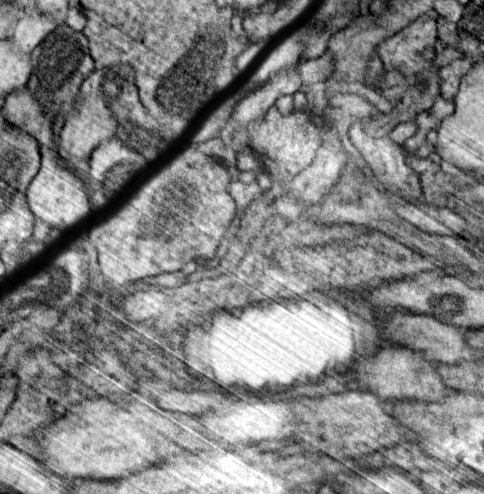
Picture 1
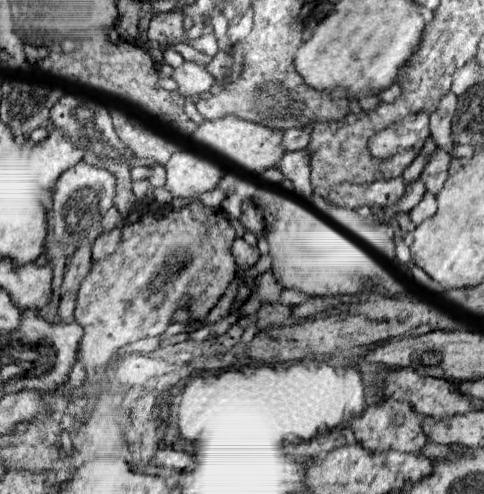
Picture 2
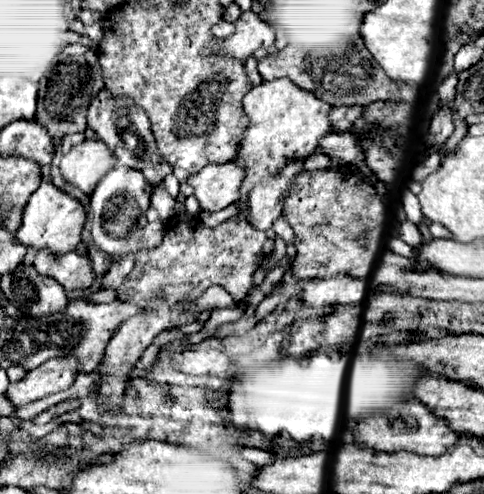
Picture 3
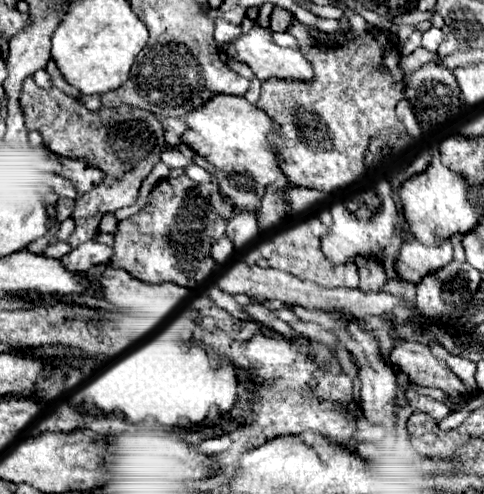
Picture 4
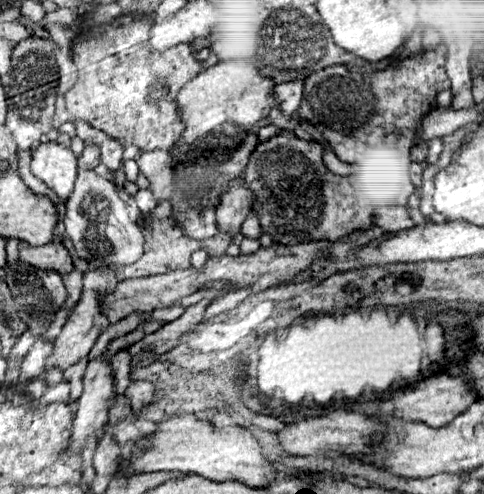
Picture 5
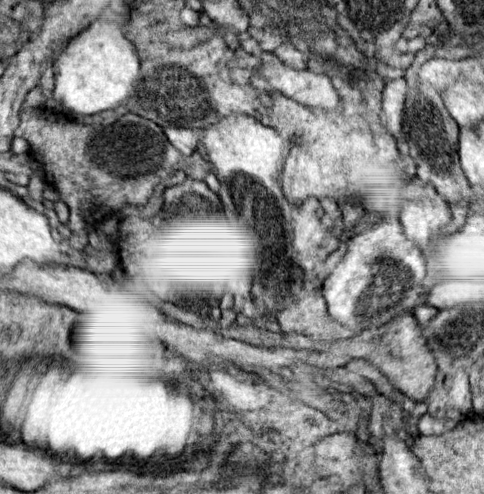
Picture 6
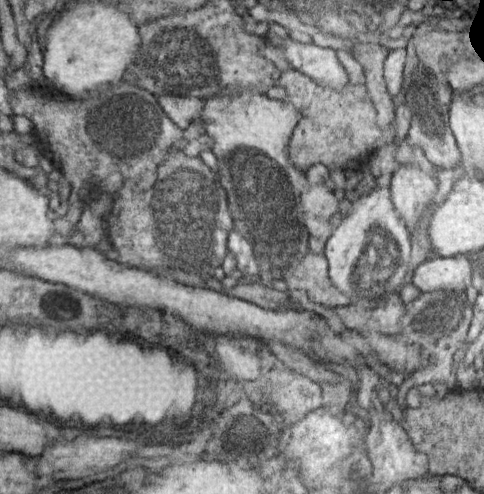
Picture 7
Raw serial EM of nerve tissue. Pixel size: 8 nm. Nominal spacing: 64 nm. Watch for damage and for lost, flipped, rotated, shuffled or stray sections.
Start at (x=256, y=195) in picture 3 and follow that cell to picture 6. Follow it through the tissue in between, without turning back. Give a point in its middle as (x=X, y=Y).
(x=239, y=285)

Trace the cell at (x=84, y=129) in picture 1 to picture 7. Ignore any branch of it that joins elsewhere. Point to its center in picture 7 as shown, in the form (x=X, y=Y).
(x=410, y=191)

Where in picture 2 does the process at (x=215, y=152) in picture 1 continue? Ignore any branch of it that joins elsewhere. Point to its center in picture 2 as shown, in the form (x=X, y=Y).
(x=214, y=199)

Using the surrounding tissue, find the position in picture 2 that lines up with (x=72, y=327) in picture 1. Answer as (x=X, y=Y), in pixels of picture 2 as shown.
(x=63, y=398)

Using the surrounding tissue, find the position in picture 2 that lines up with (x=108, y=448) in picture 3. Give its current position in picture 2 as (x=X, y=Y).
(x=86, y=471)

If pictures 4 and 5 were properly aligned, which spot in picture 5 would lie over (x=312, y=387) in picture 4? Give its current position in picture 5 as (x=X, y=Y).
(x=162, y=372)

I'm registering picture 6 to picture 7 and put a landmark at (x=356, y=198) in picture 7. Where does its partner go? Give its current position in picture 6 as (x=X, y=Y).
(x=358, y=234)

